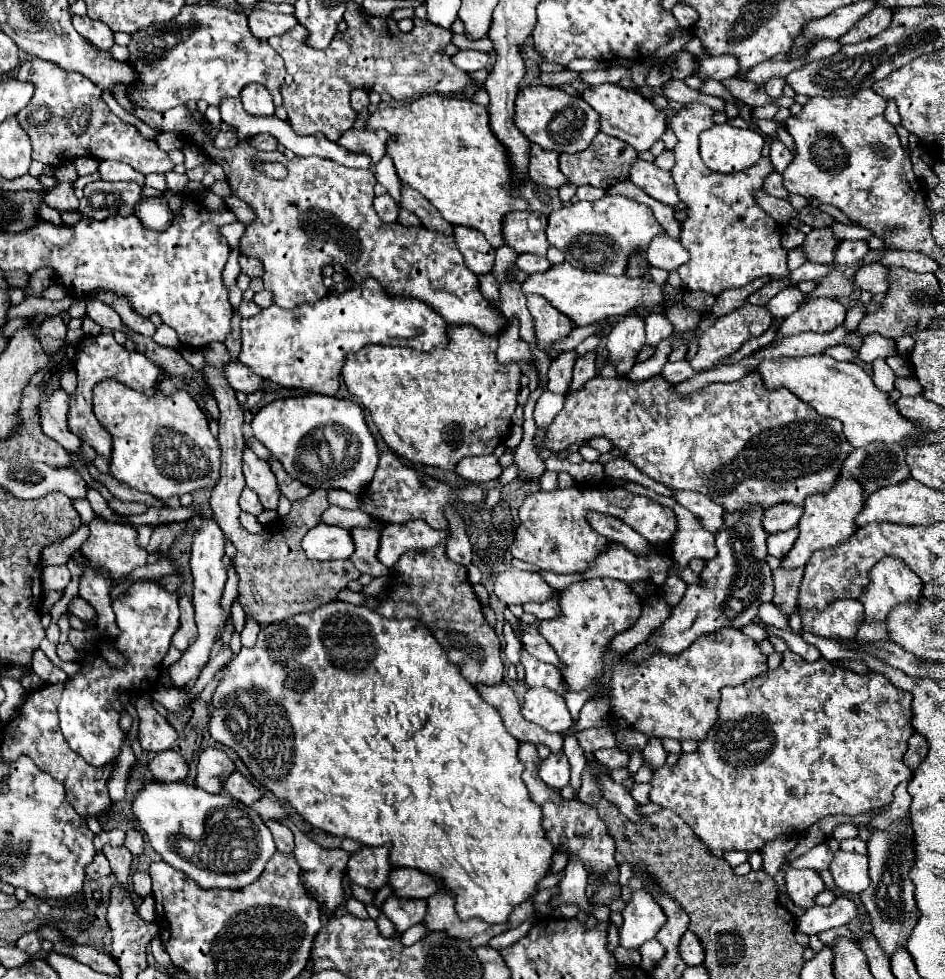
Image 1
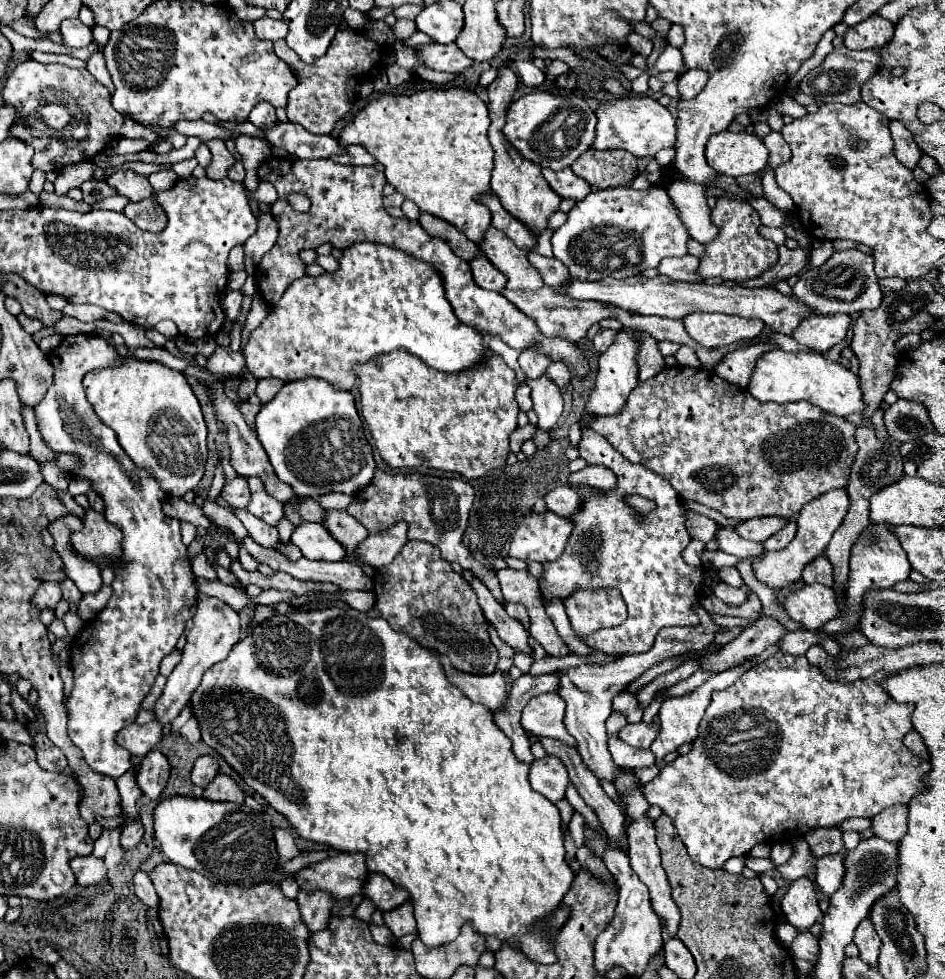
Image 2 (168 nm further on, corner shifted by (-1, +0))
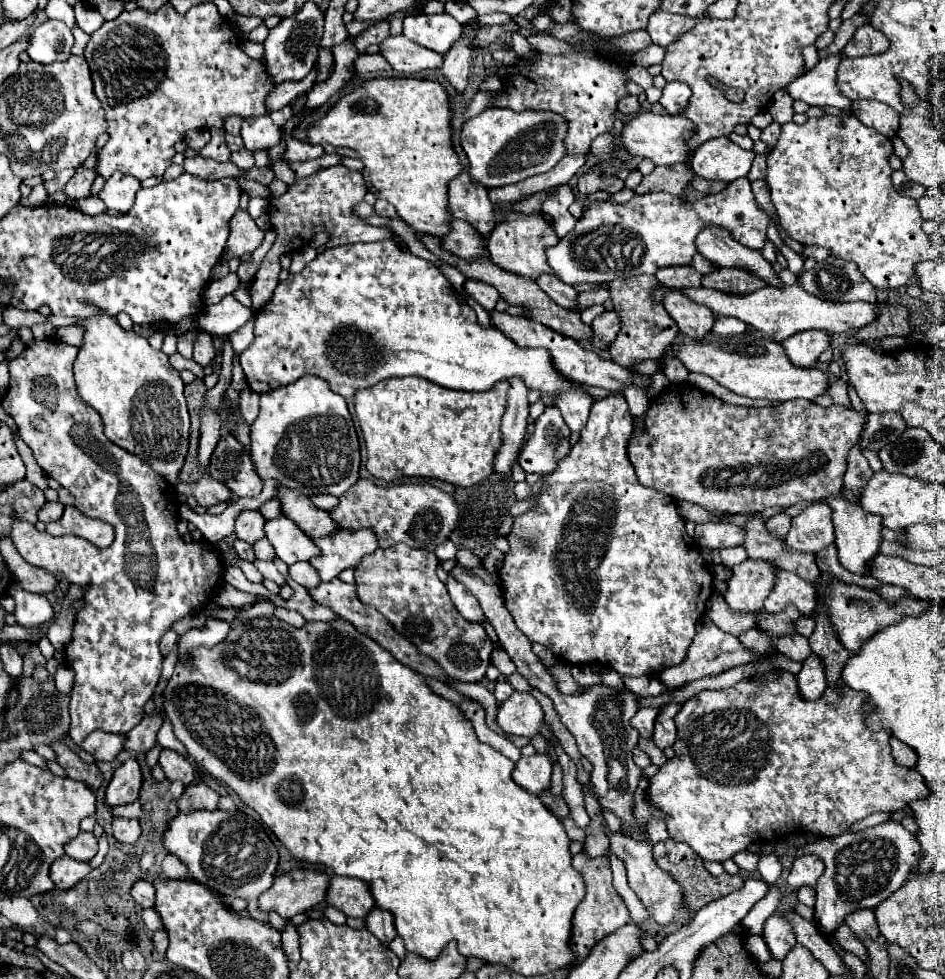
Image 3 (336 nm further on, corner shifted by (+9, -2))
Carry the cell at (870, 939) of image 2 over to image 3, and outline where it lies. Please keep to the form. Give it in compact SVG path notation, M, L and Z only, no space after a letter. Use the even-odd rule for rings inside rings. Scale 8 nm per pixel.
M866 909L866 911L854 911L850 915L846 915L846 925L852 929L852 933L856 935L856 939L878 939L880 931L878 931L878 923L874 917L874 911Z

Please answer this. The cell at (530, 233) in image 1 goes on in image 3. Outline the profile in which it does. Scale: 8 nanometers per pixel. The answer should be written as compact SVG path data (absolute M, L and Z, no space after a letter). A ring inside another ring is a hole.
M462 171L462 175L452 179L448 187L452 215L468 221L482 235L490 235L494 229L494 205L486 191L486 187L476 185L470 179L468 171Z

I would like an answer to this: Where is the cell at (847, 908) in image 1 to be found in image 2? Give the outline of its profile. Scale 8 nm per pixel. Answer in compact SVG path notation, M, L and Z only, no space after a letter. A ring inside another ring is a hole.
M780 923L778 929L776 929L776 939L784 945L784 947L790 947L792 939L796 937L796 927L792 927L790 923Z

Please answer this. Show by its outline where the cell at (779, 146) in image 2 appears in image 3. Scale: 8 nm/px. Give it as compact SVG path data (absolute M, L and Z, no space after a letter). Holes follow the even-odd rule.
M770 123L766 129L762 129L762 141L768 145L768 149L776 147L778 143L778 135L780 135L780 125L778 123Z

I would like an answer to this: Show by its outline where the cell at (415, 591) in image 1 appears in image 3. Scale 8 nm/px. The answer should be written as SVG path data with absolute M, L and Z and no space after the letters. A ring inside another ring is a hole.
M408 545L378 549L366 555L354 571L358 597L364 605L378 609L400 635L418 647L418 651L436 659L446 675L458 681L480 681L490 665L494 643L480 623L470 623L458 615L436 569L438 557L430 551L412 549Z

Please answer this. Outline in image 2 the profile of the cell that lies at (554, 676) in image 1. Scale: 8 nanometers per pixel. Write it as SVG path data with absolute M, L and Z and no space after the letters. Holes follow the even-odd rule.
M474 579L470 581L474 593L478 595L478 605L484 611L484 617L488 619L488 623L496 629L496 633L500 635L500 639L504 639L516 653L524 653L528 657L532 657L532 651L528 647L528 633L524 629L524 625L516 619L512 619L504 607L492 597L492 593L482 585L482 581Z

